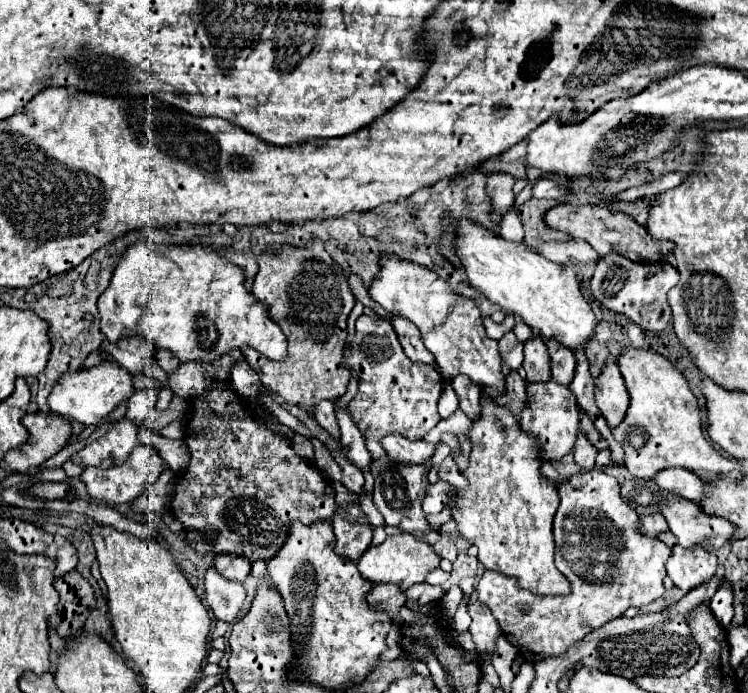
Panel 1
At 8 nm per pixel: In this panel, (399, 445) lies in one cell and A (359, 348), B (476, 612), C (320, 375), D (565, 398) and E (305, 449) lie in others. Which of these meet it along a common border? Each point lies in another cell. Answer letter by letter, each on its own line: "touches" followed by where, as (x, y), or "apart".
A: touches (397, 433)
B: apart
C: apart
D: apart
E: apart

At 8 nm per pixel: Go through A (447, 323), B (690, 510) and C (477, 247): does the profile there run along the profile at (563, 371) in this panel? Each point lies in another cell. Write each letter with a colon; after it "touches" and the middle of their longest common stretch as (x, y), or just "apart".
A: apart
B: apart
C: touches (560, 344)

